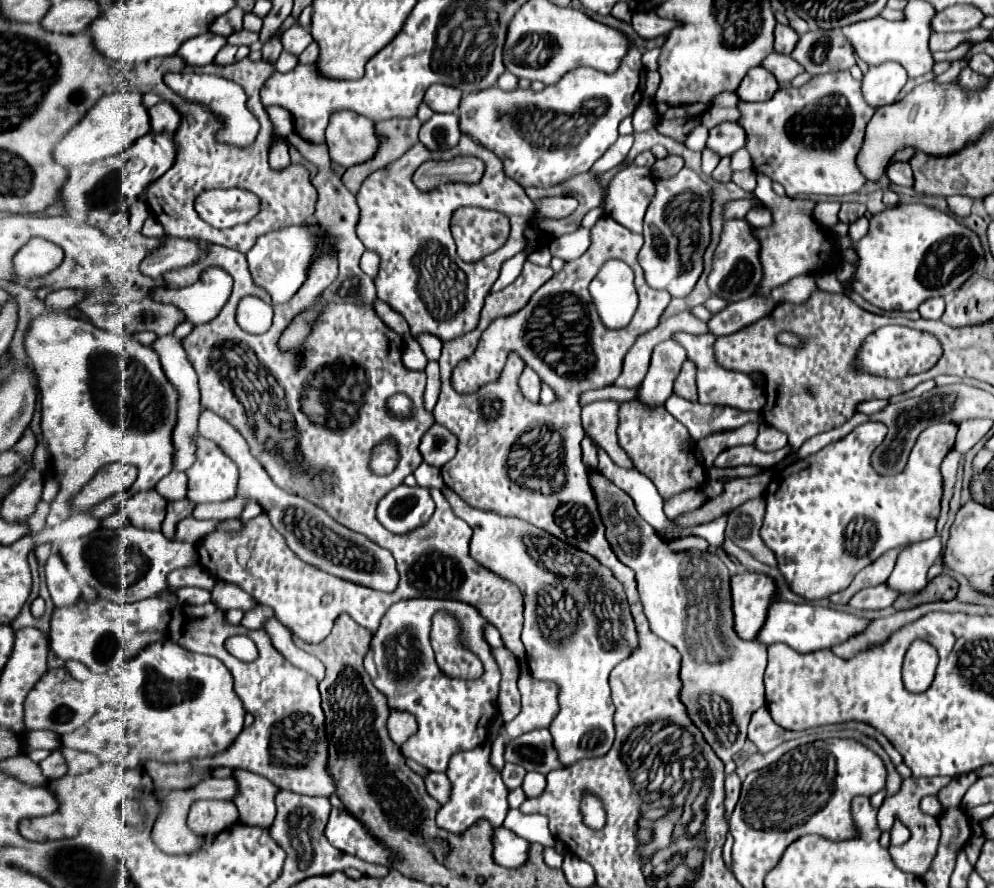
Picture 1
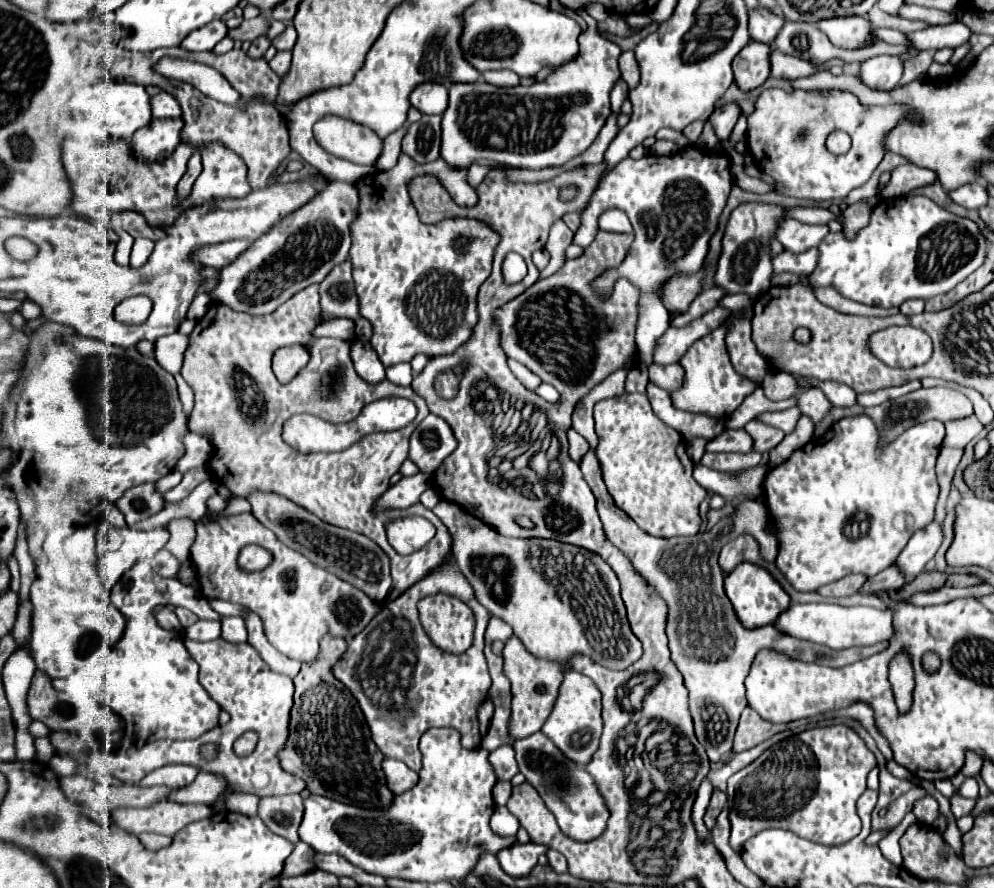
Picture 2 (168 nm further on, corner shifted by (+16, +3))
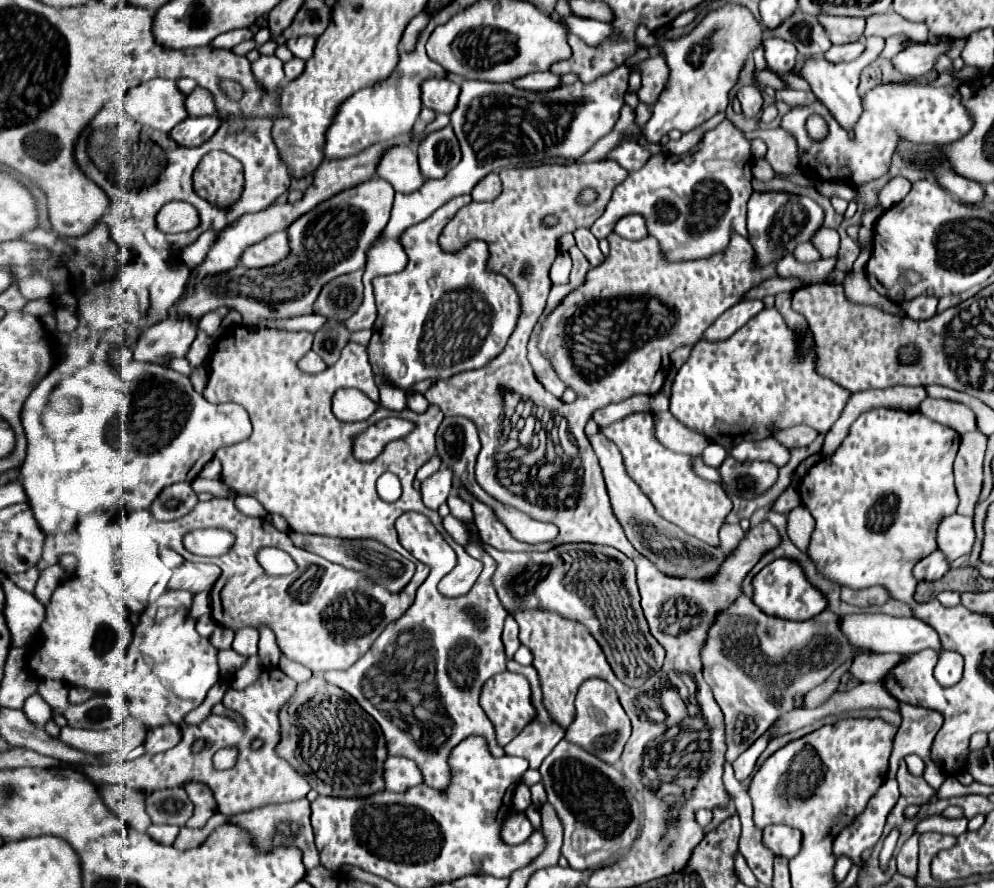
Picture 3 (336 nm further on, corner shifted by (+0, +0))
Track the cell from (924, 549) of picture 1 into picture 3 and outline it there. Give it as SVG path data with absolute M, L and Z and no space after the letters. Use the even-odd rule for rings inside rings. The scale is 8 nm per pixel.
M950 515L938 525L938 549L946 555L948 561L954 561L966 553L970 553L974 543L974 529L972 517L964 515Z

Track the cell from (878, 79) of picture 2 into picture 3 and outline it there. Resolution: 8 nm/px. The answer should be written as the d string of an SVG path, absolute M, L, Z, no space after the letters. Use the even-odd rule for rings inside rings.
M912 45L892 57L892 65L906 77L920 77L930 73L934 61L940 53L946 53L950 45L940 49L940 45Z

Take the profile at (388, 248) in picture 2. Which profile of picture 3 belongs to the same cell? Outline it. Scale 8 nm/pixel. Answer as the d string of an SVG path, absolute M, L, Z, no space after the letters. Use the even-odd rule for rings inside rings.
M470 194L450 199L450 201L444 203L440 209L436 209L428 219L424 219L424 221L420 221L420 223L408 227L408 229L402 233L402 237L400 237L400 243L402 243L402 247L404 247L404 251L406 251L406 255L408 255L408 265L406 265L406 269L400 271L400 273L394 273L394 275L380 275L380 277L374 277L374 279L372 279L374 297L376 297L376 309L378 309L378 319L376 319L376 323L374 323L372 339L370 339L370 345L368 345L370 363L372 363L374 373L386 377L388 381L392 381L394 385L398 385L398 387L404 389L404 391L408 391L414 383L418 383L418 381L422 381L422 379L428 379L428 377L430 377L430 379L448 379L448 377L452 377L452 375L456 375L456 373L484 367L490 359L494 359L494 357L504 349L508 337L512 335L512 329L516 327L516 317L518 317L518 313L520 313L518 295L516 295L516 291L514 291L514 285L512 285L504 275L494 273L494 271L488 269L490 251L488 251L486 241L470 241L466 247L462 247L460 251L454 251L454 253L446 253L446 251L440 247L440 243L438 243L438 235L440 235L440 231L444 229L444 221L452 219L456 211L471 201L472 197ZM426 337L428 337L428 349L420 349L420 343L422 343Z

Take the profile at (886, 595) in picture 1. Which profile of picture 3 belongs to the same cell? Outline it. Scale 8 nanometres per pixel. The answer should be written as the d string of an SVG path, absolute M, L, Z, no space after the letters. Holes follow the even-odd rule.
M942 551L930 553L928 557L920 559L920 561L914 565L914 569L912 569L916 581L936 581L936 579L940 579L946 571L948 571L948 561L946 561L946 557L942 555Z

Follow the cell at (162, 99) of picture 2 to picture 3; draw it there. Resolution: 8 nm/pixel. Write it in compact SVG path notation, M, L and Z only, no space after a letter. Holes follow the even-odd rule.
M196 87L186 99L184 99L184 107L188 111L188 115L192 117L200 117L200 115L216 115L216 107L212 101L212 95L206 89Z

